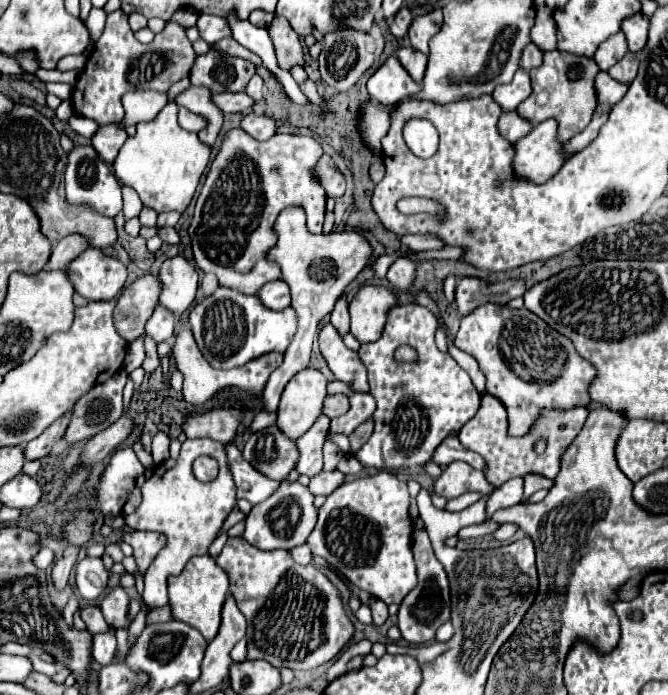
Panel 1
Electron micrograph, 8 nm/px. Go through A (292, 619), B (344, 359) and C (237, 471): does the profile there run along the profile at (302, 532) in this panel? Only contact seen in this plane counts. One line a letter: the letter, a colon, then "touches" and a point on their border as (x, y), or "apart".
A: touches (261, 549)
B: apart
C: touches (268, 496)

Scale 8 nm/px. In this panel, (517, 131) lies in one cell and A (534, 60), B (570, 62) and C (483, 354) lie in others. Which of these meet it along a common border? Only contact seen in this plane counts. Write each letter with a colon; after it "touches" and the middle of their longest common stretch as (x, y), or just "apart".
A: apart
B: touches (524, 117)
C: apart

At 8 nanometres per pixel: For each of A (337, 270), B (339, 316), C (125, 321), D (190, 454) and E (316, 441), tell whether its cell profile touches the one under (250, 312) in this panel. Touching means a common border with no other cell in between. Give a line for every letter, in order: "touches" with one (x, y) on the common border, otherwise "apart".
A: touches (296, 328)
B: apart
C: apart
D: apart
E: apart

